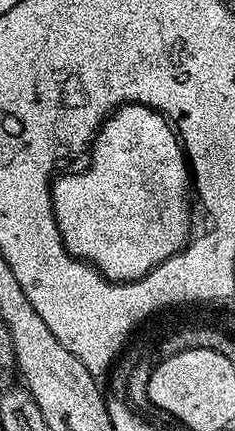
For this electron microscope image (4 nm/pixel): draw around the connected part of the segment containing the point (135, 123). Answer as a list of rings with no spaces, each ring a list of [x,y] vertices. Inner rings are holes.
[[[143,104],[123,108],[111,124],[99,128],[92,144],[95,145],[95,168],[84,176],[67,176],[67,180],[55,184],[55,212],[59,212],[57,230],[70,256],[87,261],[107,279],[139,280],[170,256],[182,252],[192,235],[193,181],[183,145],[171,121],[162,112]]]

